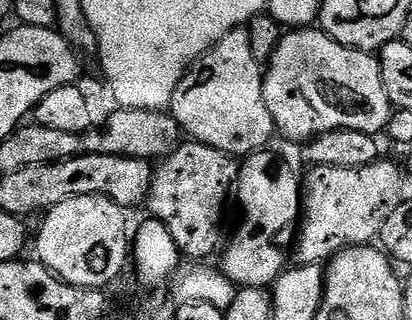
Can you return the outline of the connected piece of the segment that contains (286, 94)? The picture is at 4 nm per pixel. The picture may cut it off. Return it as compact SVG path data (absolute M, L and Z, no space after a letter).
M294 28L283 33L276 52L265 67L262 87L275 131L290 142L306 144L333 130L355 130L378 136L390 125L392 107L388 92L384 92L381 61L373 53L341 46L321 28Z

